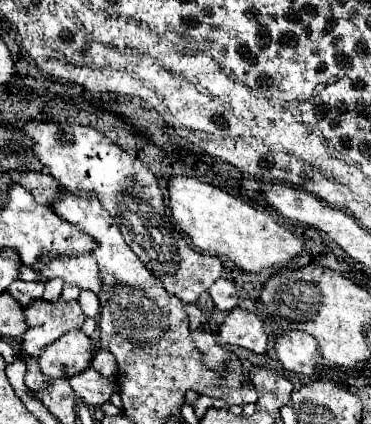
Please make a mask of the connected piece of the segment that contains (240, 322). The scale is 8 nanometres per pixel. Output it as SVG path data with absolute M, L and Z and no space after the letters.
M234 308L228 312L226 320L220 326L218 342L236 344L256 354L264 354L268 348L268 334L266 334L264 322L254 312Z

